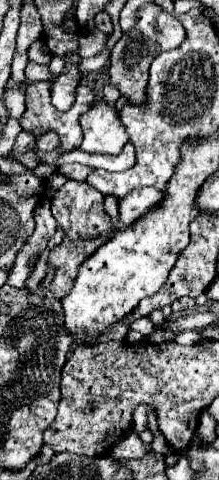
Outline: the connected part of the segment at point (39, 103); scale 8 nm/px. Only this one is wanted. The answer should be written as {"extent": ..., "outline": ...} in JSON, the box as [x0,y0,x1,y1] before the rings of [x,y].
{"extent":[19,81,95,153],"outline":[[[31,81],[31,83],[27,83],[27,91],[25,91],[25,95],[27,95],[27,101],[25,101],[27,109],[25,109],[25,113],[21,115],[19,123],[21,123],[23,131],[33,133],[35,139],[39,139],[43,133],[53,131],[53,133],[59,135],[59,141],[61,141],[61,143],[59,143],[59,149],[61,149],[61,153],[75,151],[75,149],[81,145],[79,117],[93,105],[93,101],[95,101],[95,93],[93,93],[91,87],[87,87],[87,85],[79,85],[73,107],[71,107],[67,113],[61,113],[61,111],[57,111],[57,109],[51,105],[49,89],[51,89],[51,83],[49,83],[49,81]]]}

